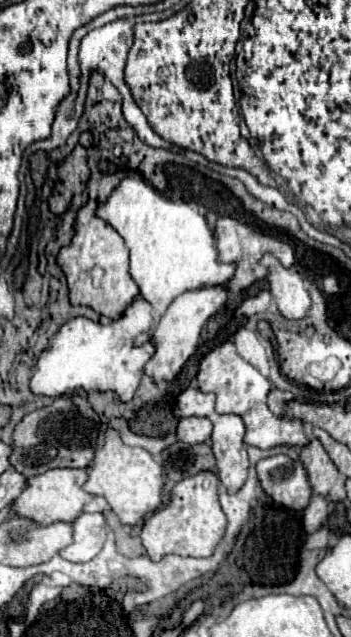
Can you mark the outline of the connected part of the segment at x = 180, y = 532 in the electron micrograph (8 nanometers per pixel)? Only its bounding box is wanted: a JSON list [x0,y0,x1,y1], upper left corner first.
[141,472,227,560]

